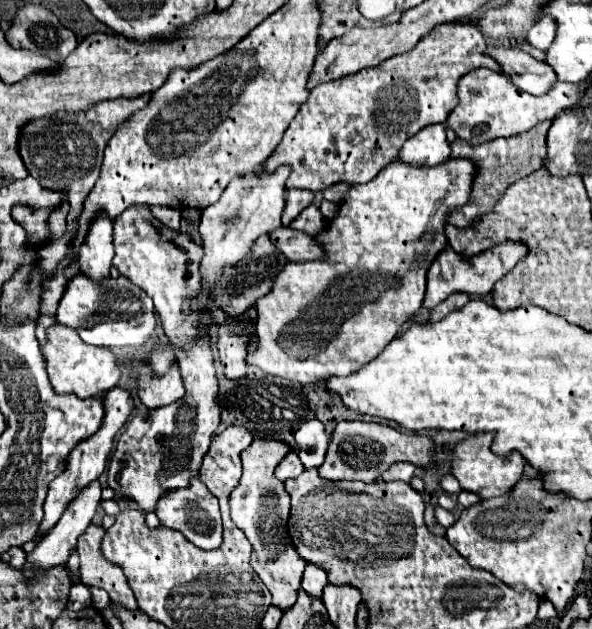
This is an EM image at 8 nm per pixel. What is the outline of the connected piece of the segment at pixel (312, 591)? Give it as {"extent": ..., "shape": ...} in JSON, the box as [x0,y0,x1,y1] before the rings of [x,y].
{"extent":[302,564,326,598],"shape":[[[306,564],[304,576],[302,576],[302,588],[304,588],[310,596],[318,598],[318,596],[322,596],[324,582],[326,582],[326,572],[324,572],[318,564]]]}

